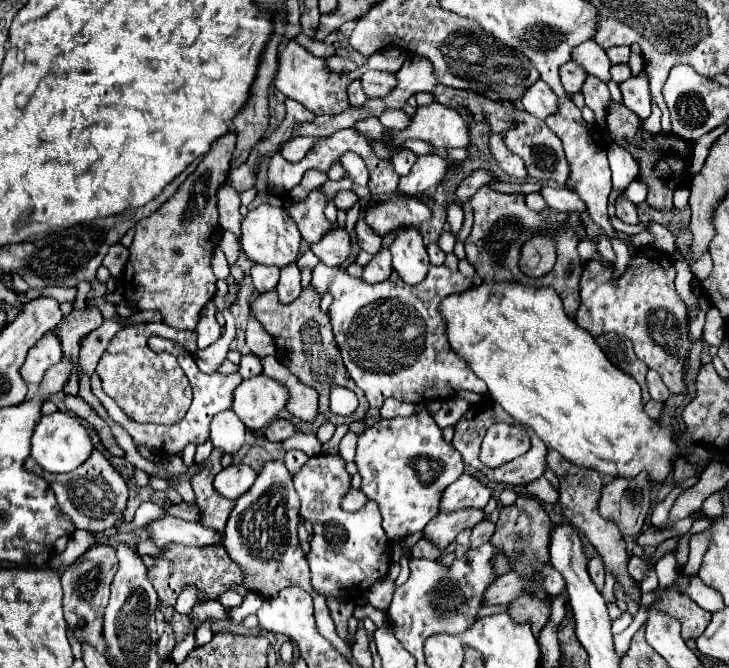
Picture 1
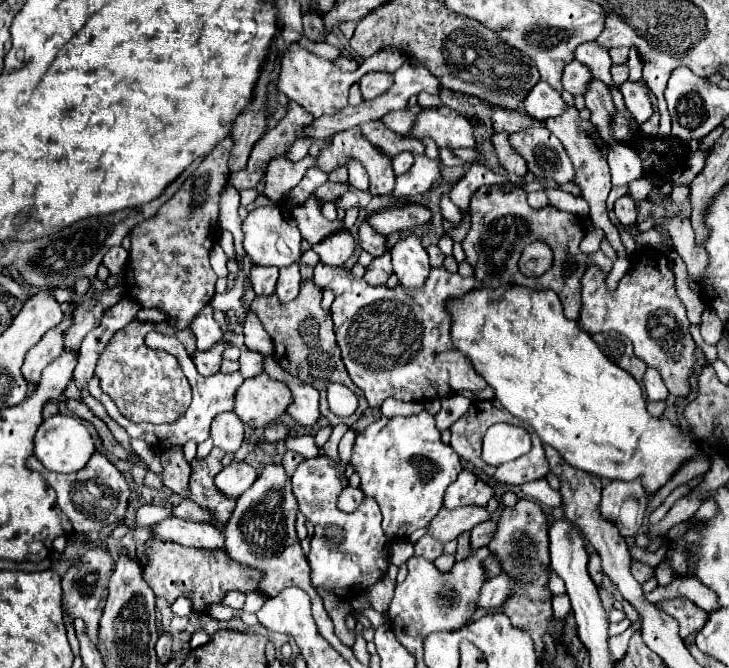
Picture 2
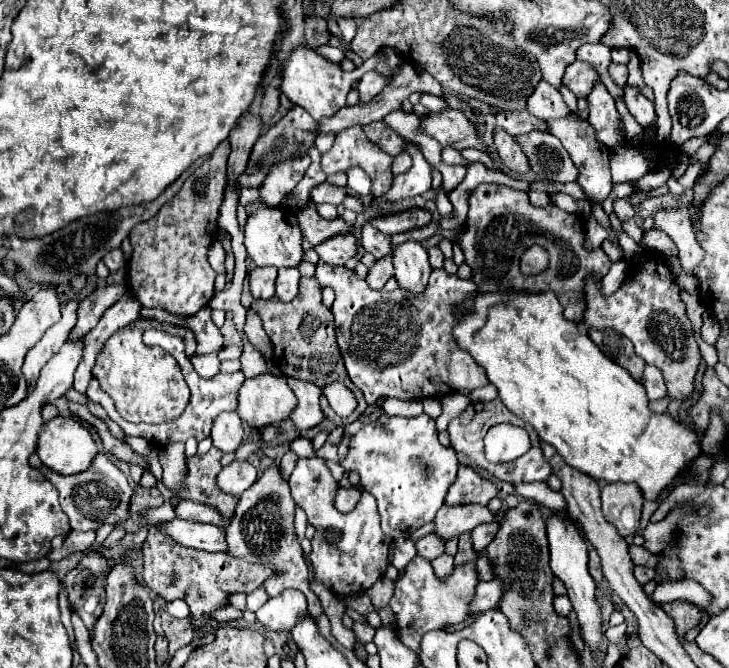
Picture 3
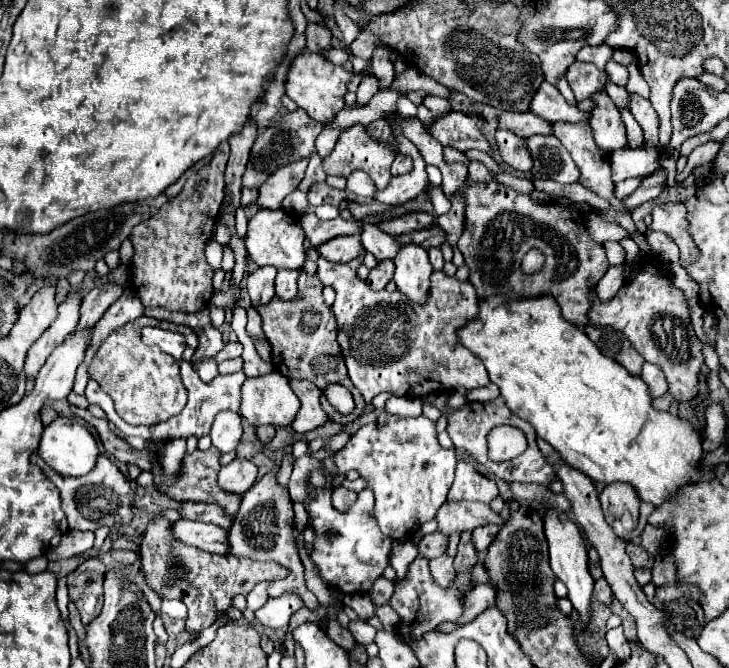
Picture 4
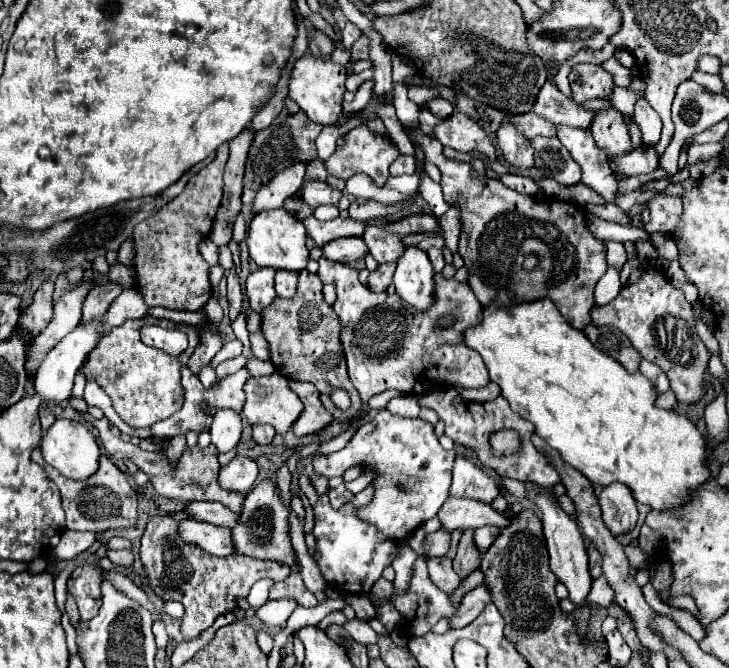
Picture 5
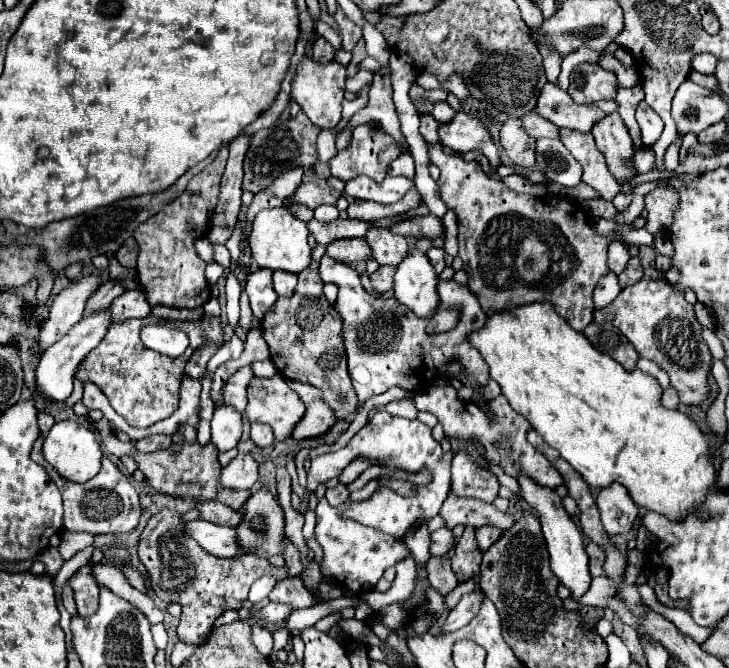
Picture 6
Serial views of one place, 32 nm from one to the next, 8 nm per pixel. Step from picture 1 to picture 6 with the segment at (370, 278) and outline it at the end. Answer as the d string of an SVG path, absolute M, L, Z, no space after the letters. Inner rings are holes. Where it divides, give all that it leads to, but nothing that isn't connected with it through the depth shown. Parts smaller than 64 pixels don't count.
M380 266L374 274L370 274L370 282L372 282L372 288L378 292L378 294L384 294L386 290L392 288L392 276L396 272L396 266Z

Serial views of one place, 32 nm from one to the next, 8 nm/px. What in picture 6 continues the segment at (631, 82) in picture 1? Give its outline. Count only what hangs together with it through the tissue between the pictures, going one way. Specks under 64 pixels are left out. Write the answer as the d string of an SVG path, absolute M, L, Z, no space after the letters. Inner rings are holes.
M640 102L636 108L636 122L642 130L642 142L644 146L652 146L656 144L656 140L660 138L662 132L662 120L656 112L652 112L652 108L646 102Z

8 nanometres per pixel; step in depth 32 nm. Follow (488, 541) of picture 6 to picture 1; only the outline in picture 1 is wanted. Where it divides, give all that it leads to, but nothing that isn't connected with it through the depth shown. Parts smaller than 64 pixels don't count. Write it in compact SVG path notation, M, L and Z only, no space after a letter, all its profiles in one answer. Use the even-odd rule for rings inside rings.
M488 518L478 522L474 528L472 528L472 536L470 536L470 542L472 542L472 548L488 542L494 534L494 522L490 522Z

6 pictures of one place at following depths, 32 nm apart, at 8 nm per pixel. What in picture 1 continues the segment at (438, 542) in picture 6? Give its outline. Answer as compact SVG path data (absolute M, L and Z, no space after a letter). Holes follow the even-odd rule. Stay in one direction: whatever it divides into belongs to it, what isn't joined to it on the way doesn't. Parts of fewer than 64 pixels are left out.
M420 540L414 548L412 548L412 558L428 558L428 560L436 560L440 556L440 550L430 542L430 540Z

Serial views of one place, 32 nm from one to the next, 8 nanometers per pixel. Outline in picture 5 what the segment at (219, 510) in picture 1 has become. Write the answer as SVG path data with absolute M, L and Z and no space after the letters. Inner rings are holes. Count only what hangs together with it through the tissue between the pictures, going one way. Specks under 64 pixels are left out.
M78 412L86 422L90 422L94 428L98 428L100 432L100 440L104 450L118 458L118 460L132 460L142 472L152 476L152 486L158 494L166 496L166 498L174 498L174 500L206 500L206 502L220 502L224 504L230 512L240 512L240 504L244 500L244 494L236 494L230 490L222 490L218 484L218 470L220 470L220 462L218 462L218 452L216 448L208 446L208 448L186 448L182 458L176 462L174 468L170 468L170 464L166 462L166 456L162 452L146 452L138 446L132 446L130 442L124 442L118 434L114 434L110 430L110 422L106 418L96 420L92 418L88 412Z

